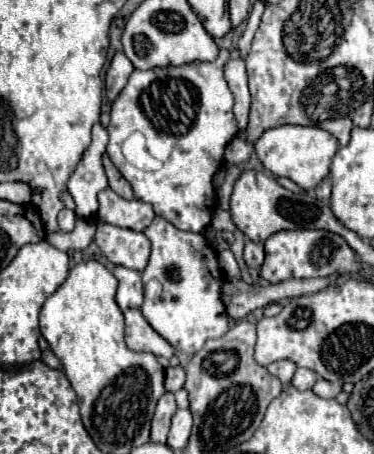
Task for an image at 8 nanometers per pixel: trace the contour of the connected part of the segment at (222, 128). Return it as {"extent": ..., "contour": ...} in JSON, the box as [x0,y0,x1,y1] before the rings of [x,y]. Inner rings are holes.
{"extent":[107,49,239,233],"contour":[[[221,49],[213,63],[187,63],[149,71],[135,69],[129,83],[111,105],[107,155],[131,183],[135,197],[153,205],[155,215],[167,219],[181,231],[199,233],[211,223],[215,211],[215,189],[211,179],[223,163],[227,143],[239,133],[233,115],[233,93],[223,75],[227,57],[227,49]],[[143,89],[145,105],[141,103]],[[133,131],[141,131],[147,137],[147,151],[163,161],[163,169],[143,171],[125,161],[121,145]]]}

